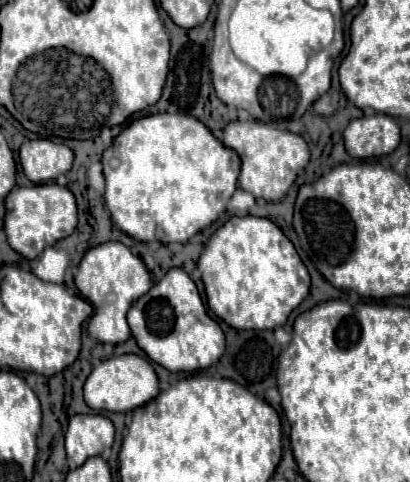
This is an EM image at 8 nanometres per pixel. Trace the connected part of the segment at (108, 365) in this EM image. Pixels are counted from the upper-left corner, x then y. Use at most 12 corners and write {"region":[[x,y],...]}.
{"region":[[138,354],[102,360],[84,384],[94,410],[130,412],[158,394]]}

